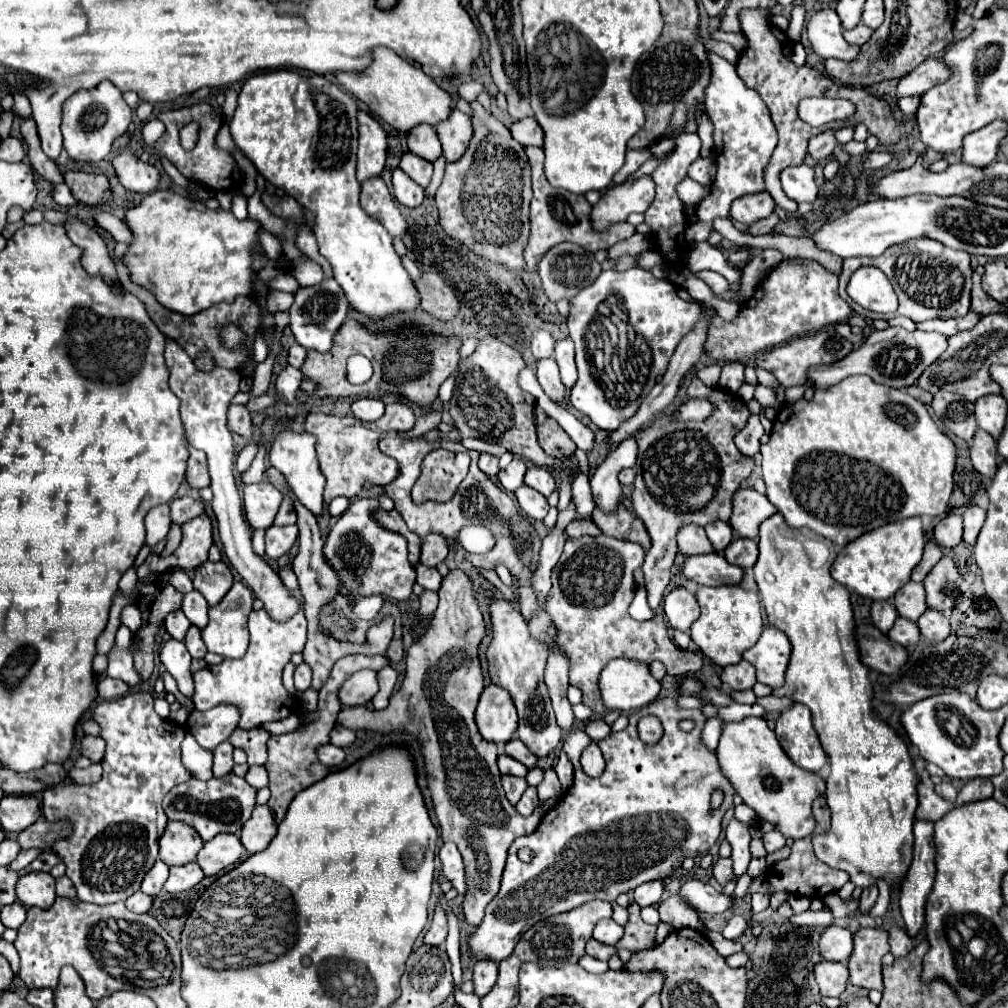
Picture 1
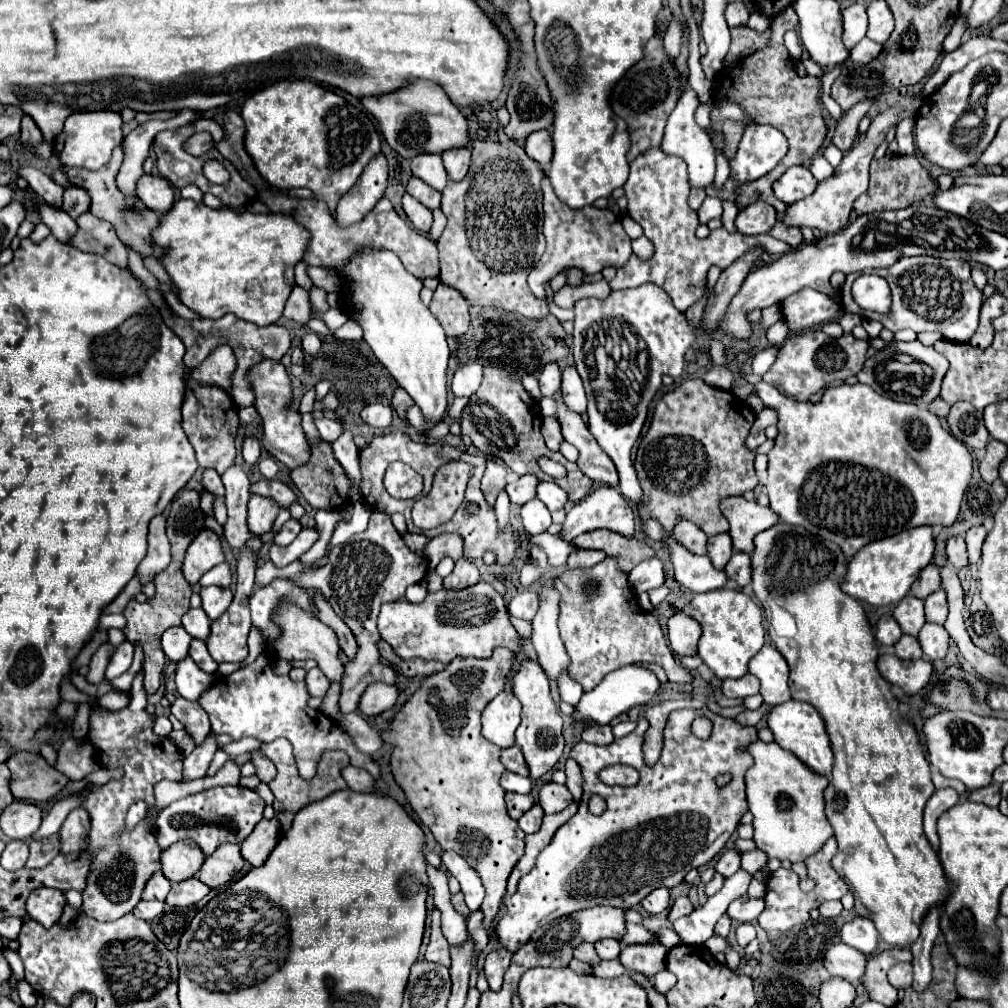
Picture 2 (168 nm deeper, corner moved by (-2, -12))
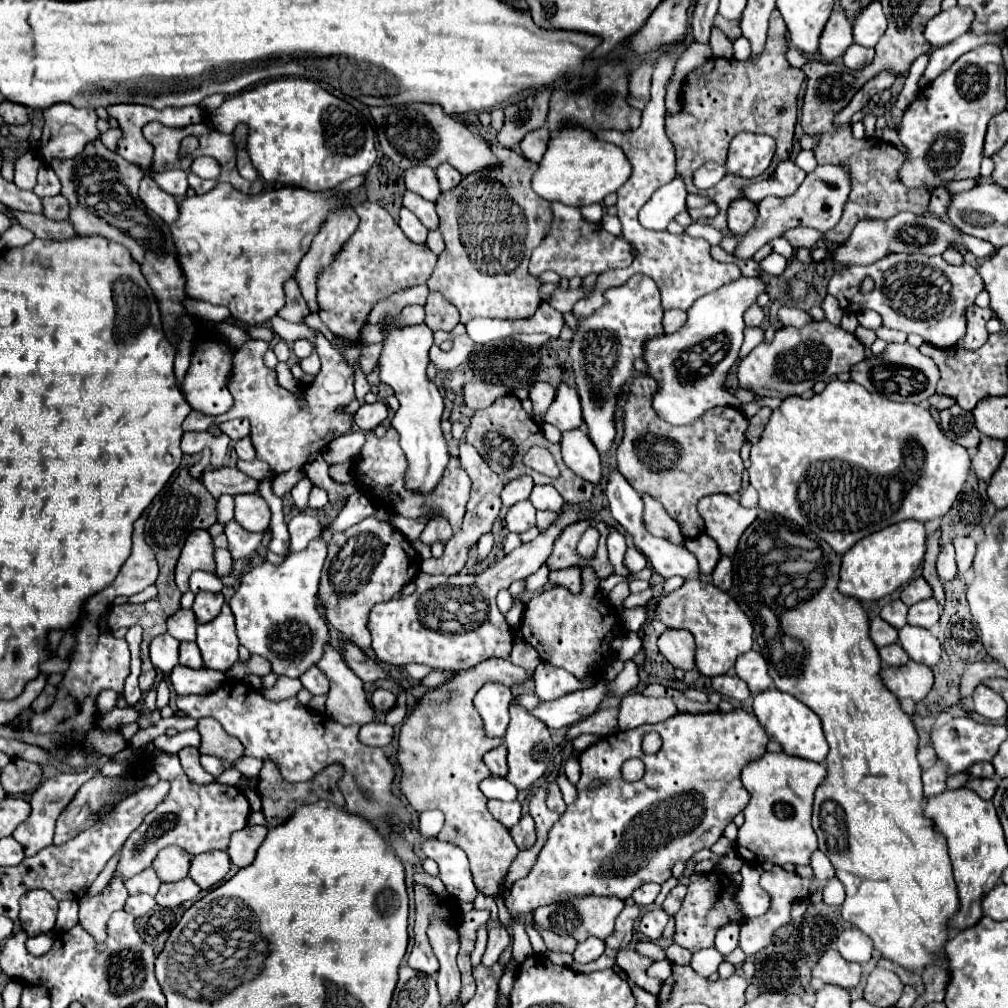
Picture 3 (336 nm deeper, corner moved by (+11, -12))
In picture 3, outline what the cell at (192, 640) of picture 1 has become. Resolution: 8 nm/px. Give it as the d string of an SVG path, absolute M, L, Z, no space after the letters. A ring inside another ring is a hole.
M181 643L179 647L179 663L191 669L201 669L203 661L201 661L201 651L197 647L197 643Z

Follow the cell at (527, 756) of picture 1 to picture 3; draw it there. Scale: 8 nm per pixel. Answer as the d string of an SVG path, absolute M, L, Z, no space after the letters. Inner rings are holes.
M499 745L491 749L489 753L485 753L485 765L489 767L491 775L505 777L507 775L507 747Z

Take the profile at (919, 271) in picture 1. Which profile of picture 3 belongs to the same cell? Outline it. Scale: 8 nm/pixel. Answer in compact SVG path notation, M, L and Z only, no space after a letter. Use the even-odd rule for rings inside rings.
M893 253L867 267L843 267L829 279L827 293L833 295L843 311L859 313L873 309L881 315L883 325L905 333L917 333L935 347L953 347L965 335L965 309L973 305L983 289L983 279L971 265L949 265L943 257ZM865 275L871 275L875 289L867 295L857 291Z

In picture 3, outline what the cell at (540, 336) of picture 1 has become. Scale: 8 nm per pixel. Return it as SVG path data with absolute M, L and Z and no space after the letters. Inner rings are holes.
M539 381L539 383L531 385L531 389L529 389L529 399L531 399L531 403L533 403L535 415L543 415L543 413L547 411L547 407L551 405L553 397L555 397L555 387L553 387L553 385L549 385L549 383L545 383L545 381Z

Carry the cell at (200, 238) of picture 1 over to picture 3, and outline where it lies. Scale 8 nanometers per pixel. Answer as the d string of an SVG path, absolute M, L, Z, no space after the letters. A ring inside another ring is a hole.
M217 183L215 189L211 189L209 193L205 195L195 195L195 197L185 197L179 205L179 217L173 225L169 225L171 229L171 235L173 235L173 243L175 243L175 249L177 249L177 255L179 255L179 267L185 275L185 291L191 299L197 299L197 301L207 301L211 305L223 305L231 311L231 317L237 319L237 321L243 321L247 325L263 325L265 321L269 321L273 315L277 315L277 311L285 305L285 293L283 293L283 283L295 273L299 261L303 259L303 255L309 251L309 245L311 245L311 239L313 235L319 231L319 225L321 221L325 221L325 215L333 209L337 209L341 203L337 199L331 197L331 193L323 191L323 193L311 193L311 191L305 191L305 189L299 189L299 187L281 187L281 189L273 189L273 191L261 191L257 195L243 195L241 191L235 191L229 183Z

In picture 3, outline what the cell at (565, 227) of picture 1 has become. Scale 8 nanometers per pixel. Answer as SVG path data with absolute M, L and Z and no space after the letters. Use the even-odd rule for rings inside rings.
M551 203L553 219L551 229L535 247L529 261L529 275L539 275L547 269L559 273L565 279L571 277L587 277L589 273L605 273L619 267L629 267L633 257L629 251L629 243L623 237L615 237L603 229L601 223L591 223L583 219L579 207L569 207L563 203Z

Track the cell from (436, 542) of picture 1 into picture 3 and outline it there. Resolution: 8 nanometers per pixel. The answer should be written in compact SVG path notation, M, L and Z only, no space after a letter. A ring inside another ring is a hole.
M433 519L433 521L429 521L427 523L427 527L423 529L423 533L421 533L421 541L425 543L425 545L433 545L433 543L447 543L447 539L451 539L451 535L453 535L453 529L451 529L451 525L445 521L445 519Z

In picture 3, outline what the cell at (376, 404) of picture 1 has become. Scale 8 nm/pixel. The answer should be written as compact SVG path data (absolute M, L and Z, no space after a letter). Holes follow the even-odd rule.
M377 399L375 403L363 403L359 407L359 411L353 415L353 421L363 431L373 431L375 427L379 427L387 419L387 413L389 413L387 403Z

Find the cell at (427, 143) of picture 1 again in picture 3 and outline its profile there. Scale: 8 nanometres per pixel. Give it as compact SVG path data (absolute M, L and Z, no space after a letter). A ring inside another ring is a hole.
M411 167L405 171L405 185L409 191L425 197L427 201L437 201L441 189L435 177L435 171L431 167Z

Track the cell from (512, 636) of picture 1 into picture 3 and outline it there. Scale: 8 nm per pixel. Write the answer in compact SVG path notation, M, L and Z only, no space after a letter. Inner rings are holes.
M517 697L513 699L509 713L511 713L511 723L505 733L505 745L509 749L507 781L511 781L517 789L527 789L547 771L551 753L553 753L553 741L551 741L551 733L549 733L547 725L539 723L539 719L533 719L531 711L525 709L523 705L519 705Z

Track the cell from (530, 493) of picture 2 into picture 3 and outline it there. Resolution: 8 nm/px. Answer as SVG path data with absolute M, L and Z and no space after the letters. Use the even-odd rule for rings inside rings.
M521 475L521 477L509 481L509 483L503 487L503 491L501 491L501 501L503 501L505 507L511 507L511 505L515 505L515 503L519 503L519 501L525 501L525 499L529 497L531 489L533 489L533 479L531 479L529 475Z

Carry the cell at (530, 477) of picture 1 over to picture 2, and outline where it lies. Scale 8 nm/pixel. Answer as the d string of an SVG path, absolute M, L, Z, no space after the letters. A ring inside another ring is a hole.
M554 481L550 483L540 483L538 485L538 499L550 509L550 511L558 511L566 505L568 495L562 487L558 487Z

